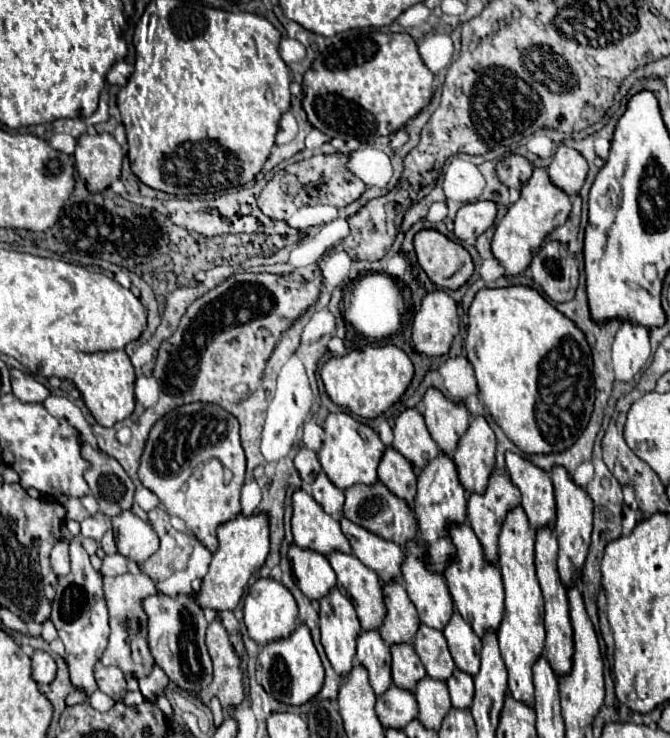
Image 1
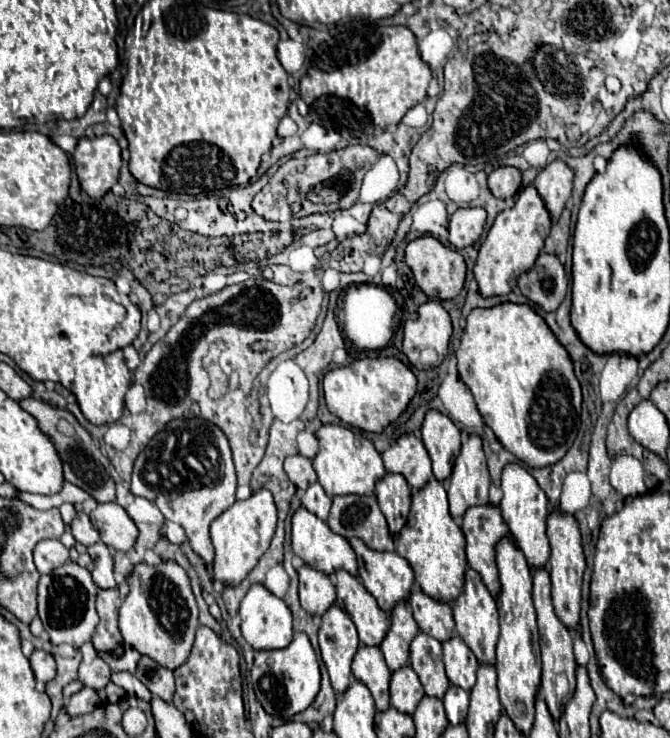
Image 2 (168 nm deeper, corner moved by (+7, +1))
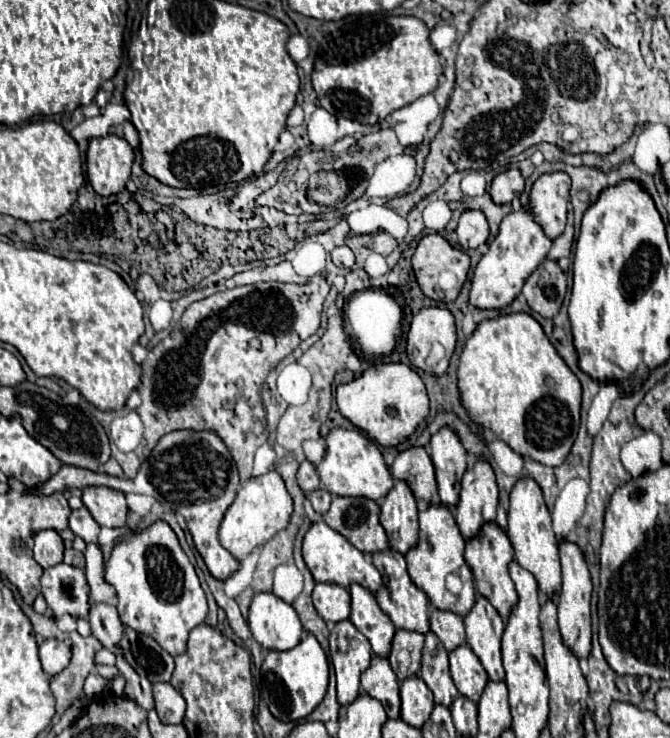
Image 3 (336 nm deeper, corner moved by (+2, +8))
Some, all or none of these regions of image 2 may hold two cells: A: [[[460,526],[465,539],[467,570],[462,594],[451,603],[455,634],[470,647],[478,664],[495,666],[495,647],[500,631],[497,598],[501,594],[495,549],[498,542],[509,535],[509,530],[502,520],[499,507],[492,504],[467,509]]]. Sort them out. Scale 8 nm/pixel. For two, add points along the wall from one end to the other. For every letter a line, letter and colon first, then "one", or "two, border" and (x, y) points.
A: two, border (467, 568), (469, 567), (477, 572), (485, 588), (496, 598)

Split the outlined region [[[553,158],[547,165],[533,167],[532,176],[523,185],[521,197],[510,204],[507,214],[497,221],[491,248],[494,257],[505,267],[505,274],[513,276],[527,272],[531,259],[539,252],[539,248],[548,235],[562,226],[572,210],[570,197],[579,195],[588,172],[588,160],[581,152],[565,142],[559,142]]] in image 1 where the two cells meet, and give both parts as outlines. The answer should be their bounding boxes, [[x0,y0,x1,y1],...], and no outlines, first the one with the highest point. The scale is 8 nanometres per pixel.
[[545,142,588,196],[491,165,572,276]]

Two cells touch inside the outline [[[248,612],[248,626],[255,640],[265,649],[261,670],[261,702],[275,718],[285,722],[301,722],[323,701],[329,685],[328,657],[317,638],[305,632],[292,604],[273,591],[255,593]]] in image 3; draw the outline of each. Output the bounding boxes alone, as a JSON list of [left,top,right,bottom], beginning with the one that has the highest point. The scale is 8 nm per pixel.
[[248,591,305,652],[258,632,330,722]]

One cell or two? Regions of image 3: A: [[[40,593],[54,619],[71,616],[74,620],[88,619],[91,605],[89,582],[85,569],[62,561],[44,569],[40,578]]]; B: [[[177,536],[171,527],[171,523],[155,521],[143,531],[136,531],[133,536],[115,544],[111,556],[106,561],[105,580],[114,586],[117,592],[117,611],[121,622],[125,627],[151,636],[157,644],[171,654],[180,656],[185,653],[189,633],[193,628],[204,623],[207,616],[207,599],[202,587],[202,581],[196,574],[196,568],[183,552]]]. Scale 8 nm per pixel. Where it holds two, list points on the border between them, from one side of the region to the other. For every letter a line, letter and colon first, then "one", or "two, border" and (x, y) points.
A: one
B: one

